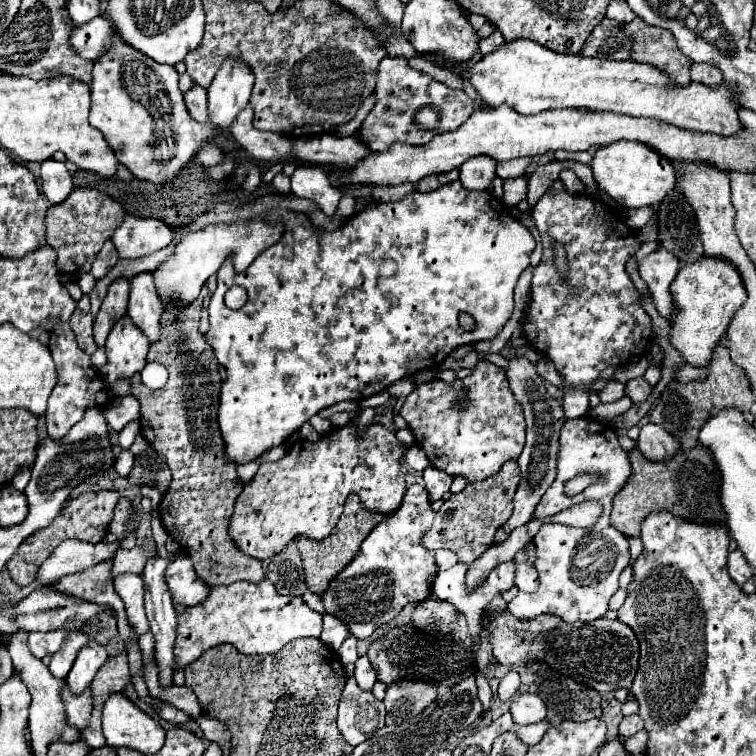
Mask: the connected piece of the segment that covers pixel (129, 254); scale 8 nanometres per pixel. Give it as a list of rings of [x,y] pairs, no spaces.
[[[128,215],[112,235],[120,259],[138,259],[164,249],[172,241],[172,229],[158,219]]]

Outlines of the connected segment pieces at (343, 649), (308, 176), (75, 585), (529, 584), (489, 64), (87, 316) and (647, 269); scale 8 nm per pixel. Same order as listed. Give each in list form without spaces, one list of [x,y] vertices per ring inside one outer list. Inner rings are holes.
[[[352,635],[340,645],[338,655],[340,655],[340,661],[342,661],[344,665],[348,665],[348,663],[356,663],[356,659],[358,659],[358,653],[356,653],[356,639],[354,639]]]
[[[300,165],[290,177],[290,181],[292,181],[292,193],[296,197],[314,201],[328,217],[336,213],[342,193],[332,189],[332,185],[328,185],[328,175],[322,167]]]
[[[98,563],[98,567],[90,567],[82,573],[66,575],[58,583],[54,583],[52,589],[88,603],[100,603],[100,605],[112,607],[117,614],[118,632],[127,645],[130,642],[130,627],[124,603],[120,595],[114,591],[114,585],[110,579],[110,567],[112,563]]]
[[[520,549],[518,555],[514,555],[514,563],[516,563],[516,581],[514,581],[516,587],[520,591],[534,591],[534,587],[538,587],[538,573],[528,561],[528,551]]]
[[[528,39],[504,43],[498,51],[474,63],[470,67],[470,83],[482,95],[486,105],[510,105],[522,115],[562,107],[580,107],[624,113],[630,117],[652,117],[680,129],[716,135],[734,135],[742,129],[736,113],[738,103],[732,101],[732,89],[728,89],[726,83],[716,89],[702,87],[700,83],[680,87],[672,83],[658,67],[646,63],[564,55]]]
[[[82,295],[82,299],[78,301],[76,311],[72,313],[68,325],[76,335],[78,347],[88,355],[92,355],[98,349],[98,347],[94,347],[94,339],[92,339],[92,321],[94,319],[90,313],[90,299],[88,299],[88,295]]]
[[[664,247],[652,251],[638,263],[640,277],[646,281],[658,313],[670,319],[670,283],[676,277],[676,257]]]

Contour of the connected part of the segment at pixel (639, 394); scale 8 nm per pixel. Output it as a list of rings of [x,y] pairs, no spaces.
[[[642,377],[626,383],[626,395],[632,399],[632,403],[642,403],[650,393],[652,393],[652,387]]]

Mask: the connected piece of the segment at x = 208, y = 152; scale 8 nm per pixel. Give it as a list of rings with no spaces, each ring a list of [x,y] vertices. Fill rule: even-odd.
[[[206,145],[202,147],[202,153],[198,153],[198,163],[202,163],[204,167],[214,167],[214,165],[220,165],[224,161],[224,153],[216,147],[216,145]]]

